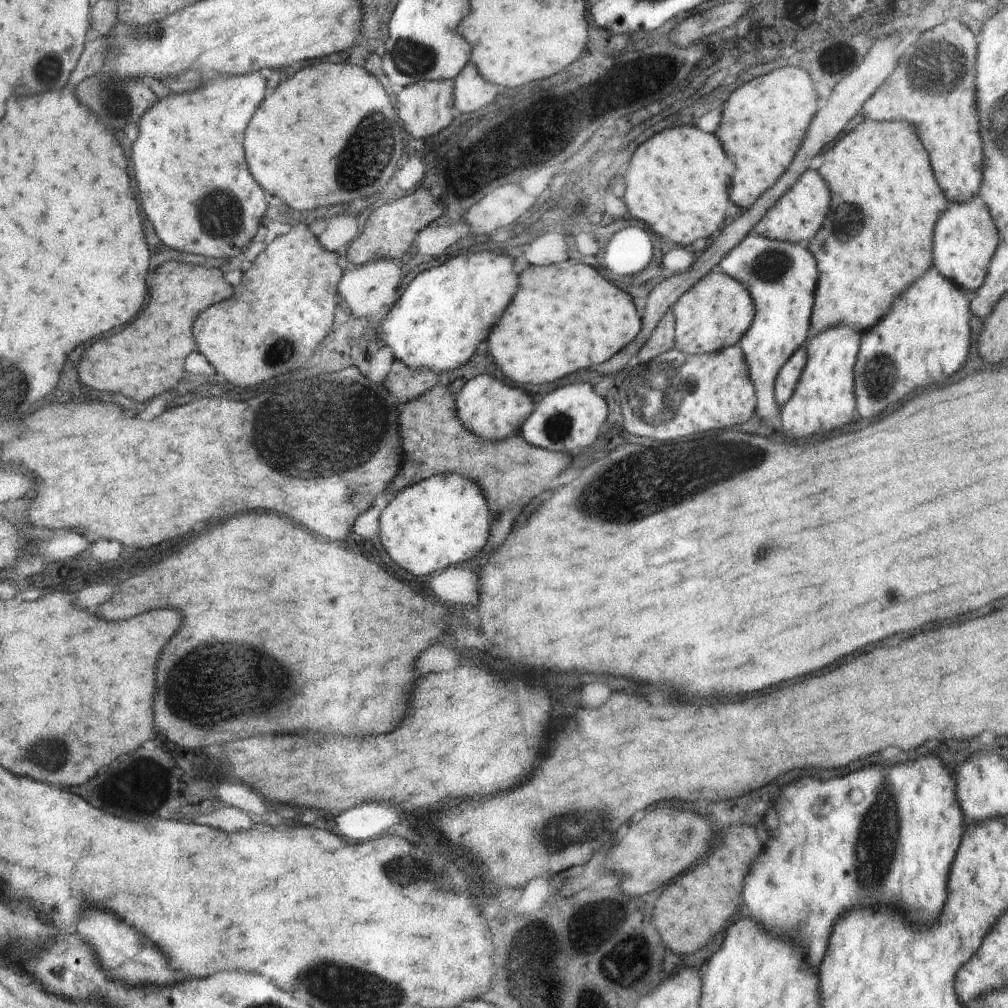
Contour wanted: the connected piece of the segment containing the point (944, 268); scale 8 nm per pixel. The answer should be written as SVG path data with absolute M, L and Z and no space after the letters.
M980 195L972 196L968 202L949 202L948 208L936 220L933 236L933 266L950 282L956 284L964 292L976 292L986 278L988 264L998 246L998 231L992 215Z

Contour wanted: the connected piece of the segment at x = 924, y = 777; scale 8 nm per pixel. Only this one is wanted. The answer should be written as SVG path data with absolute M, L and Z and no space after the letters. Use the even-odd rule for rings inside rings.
M934 754L928 756L920 756L916 760L910 762L902 762L896 766L868 766L862 770L856 770L852 774L844 774L843 776L830 778L830 780L818 780L818 778L804 778L798 780L794 784L784 786L780 798L774 804L774 810L778 814L778 828L770 830L770 836L766 840L766 848L763 848L762 854L757 856L752 863L752 872L748 872L748 876L744 878L744 910L756 918L757 923L770 928L771 933L782 935L791 941L796 941L805 954L805 961L814 970L818 968L826 954L829 938L832 929L835 926L838 916L856 906L856 904L888 904L892 908L902 908L906 910L914 920L918 920L920 924L926 924L928 920L934 920L934 916L938 916L938 912L944 906L946 900L946 884L948 884L948 874L950 874L950 866L954 860L954 854L960 846L960 838L964 834L964 814L961 811L957 794L954 792L956 788L956 780L954 774L942 764L942 760ZM822 806L832 806L832 812L822 817Z

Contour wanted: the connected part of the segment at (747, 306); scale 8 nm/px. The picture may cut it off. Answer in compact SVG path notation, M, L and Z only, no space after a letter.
M710 272L688 289L672 308L675 347L689 355L703 355L737 345L754 320L752 297L740 282L726 273Z

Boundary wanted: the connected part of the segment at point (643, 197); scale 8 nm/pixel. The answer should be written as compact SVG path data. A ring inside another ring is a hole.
M692 125L670 126L670 128L664 130L664 132L659 132L658 134L654 134L652 138L648 138L642 146L638 146L638 150L634 152L634 156L631 156L631 159L625 165L625 168L623 168L623 179L625 180L625 196L623 200L627 208L630 208L630 214L632 214L634 218L638 218L638 220L650 224L650 226L654 228L654 232L656 231L658 234L662 234L668 241L679 244L680 247L688 246L688 244L696 242L698 238L708 238L708 236L712 236L714 232L721 228L720 224L725 222L726 208L728 208L728 202L730 202L730 198L728 198L728 186L730 186L730 178L734 176L734 170L736 170L734 160L728 158L728 154L724 152L720 140L718 140L714 134L706 134L706 132L698 130L698 128L692 128Z

